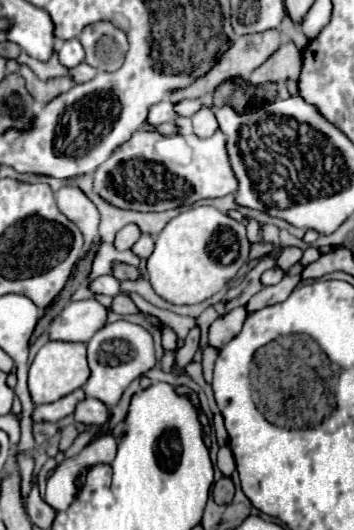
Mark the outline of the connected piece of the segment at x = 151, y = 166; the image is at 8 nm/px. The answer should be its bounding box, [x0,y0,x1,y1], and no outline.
[94,130,238,212]

